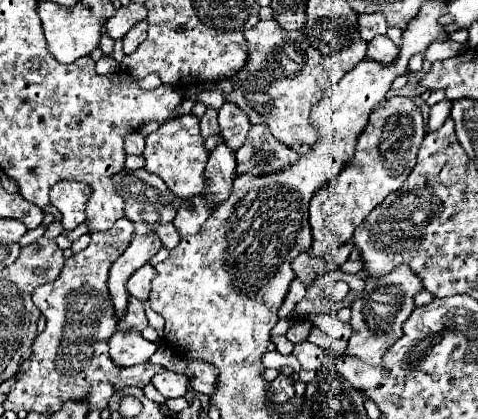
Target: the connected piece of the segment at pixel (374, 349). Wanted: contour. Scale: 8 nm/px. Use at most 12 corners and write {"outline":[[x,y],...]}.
{"outline":[[409,265],[365,279],[347,353],[369,365],[401,337],[423,283]]}

